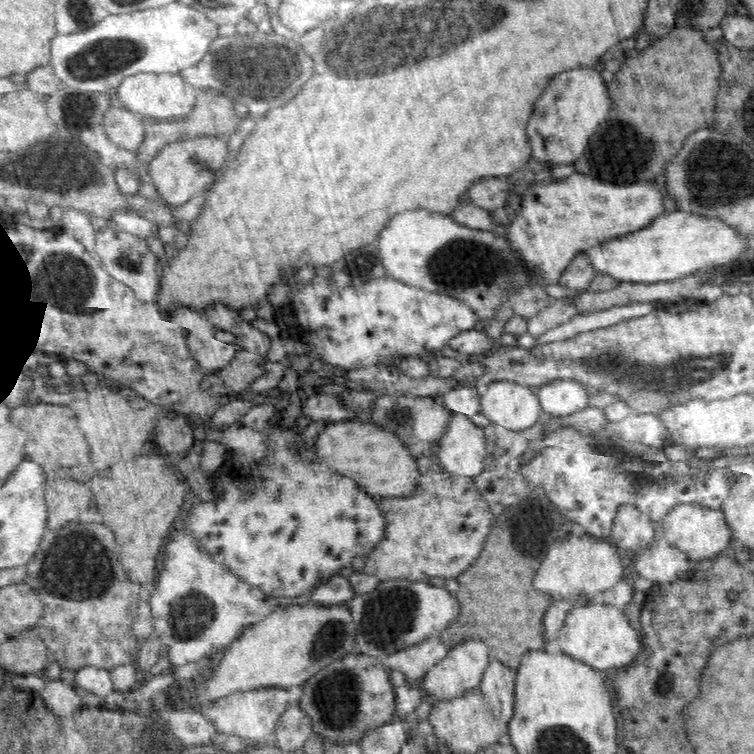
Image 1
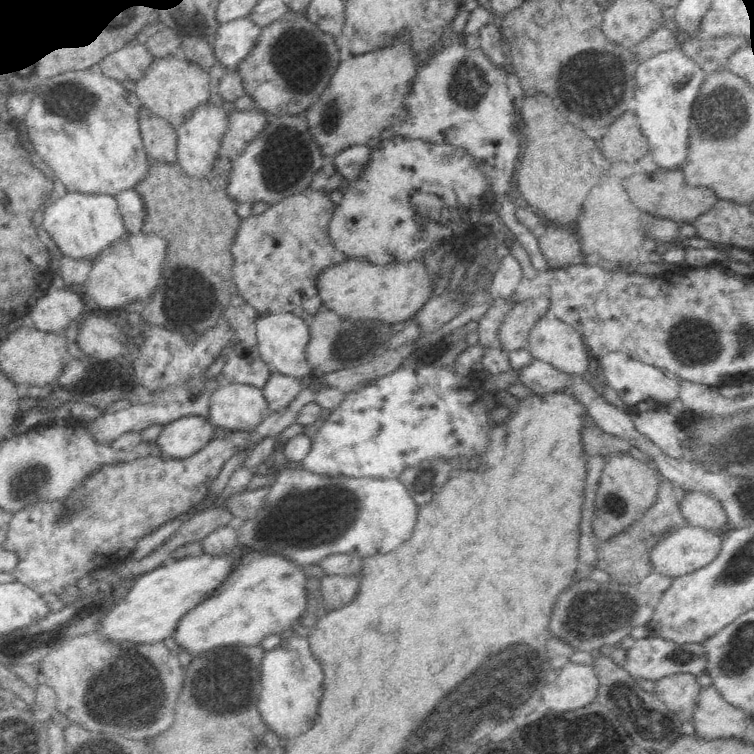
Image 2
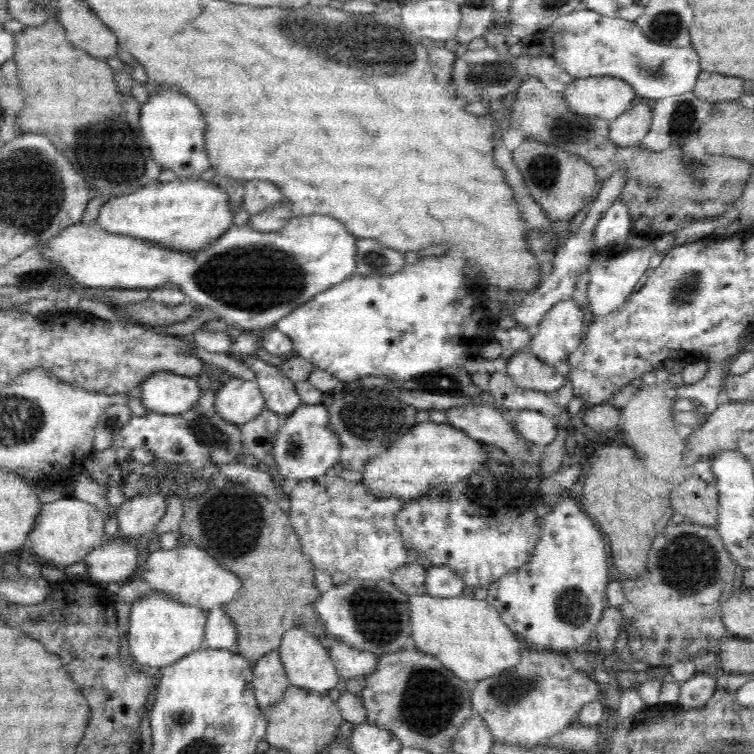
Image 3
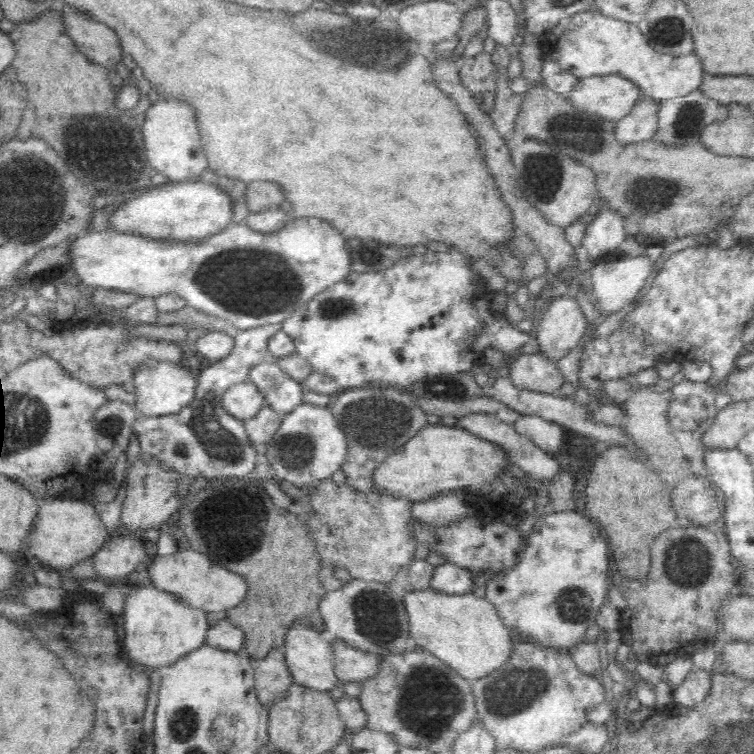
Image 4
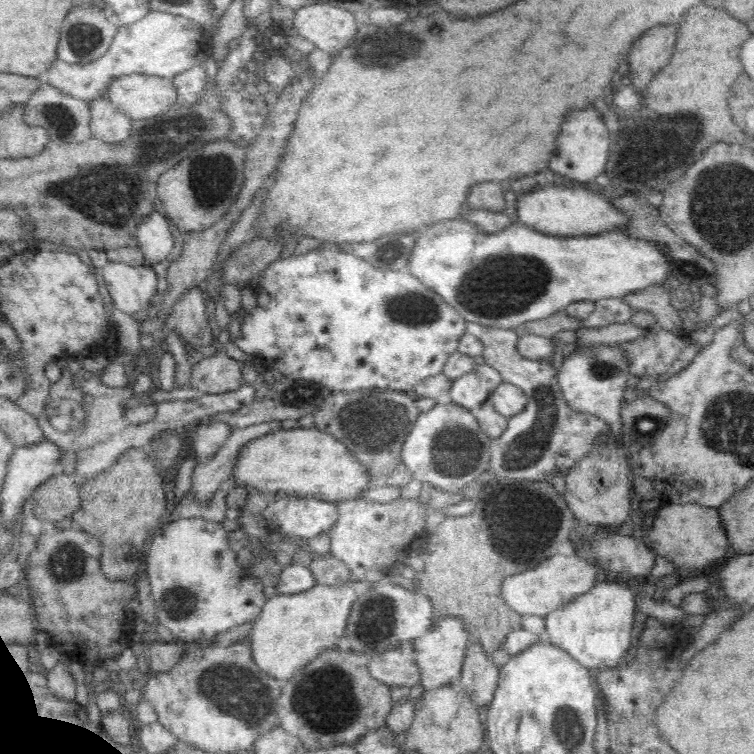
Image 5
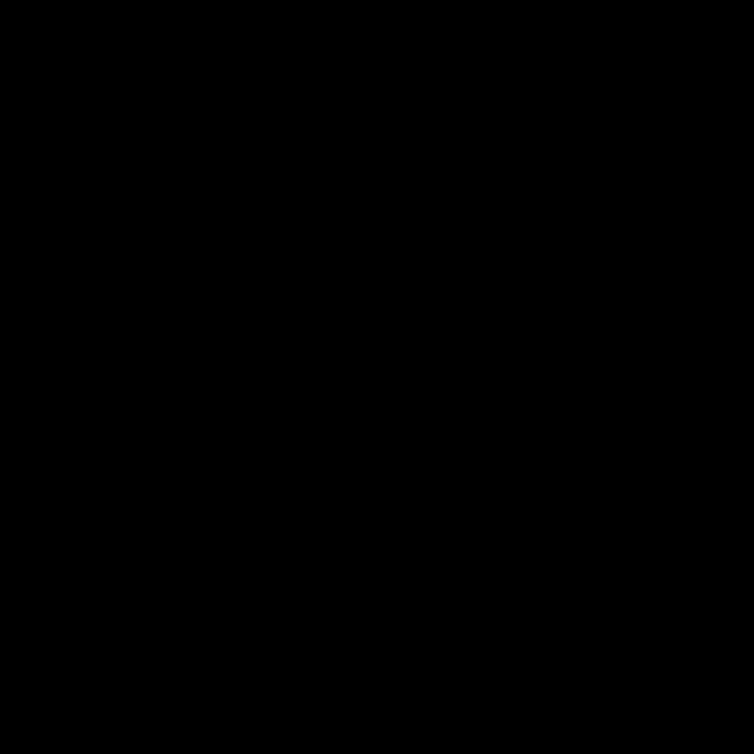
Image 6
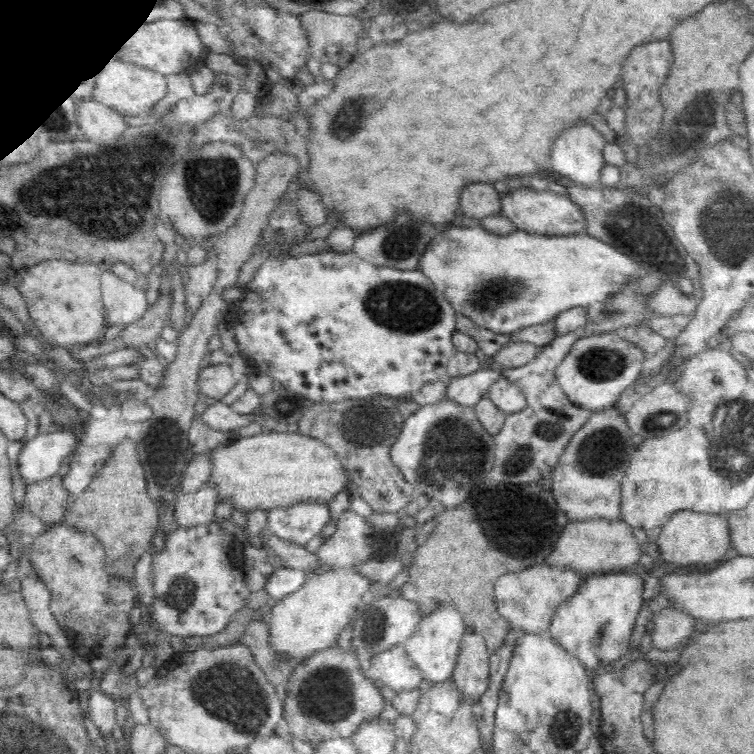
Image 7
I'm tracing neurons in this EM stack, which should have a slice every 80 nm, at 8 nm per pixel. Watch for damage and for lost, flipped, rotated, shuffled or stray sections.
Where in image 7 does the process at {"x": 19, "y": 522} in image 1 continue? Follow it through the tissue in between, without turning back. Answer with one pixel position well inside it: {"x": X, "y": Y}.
{"x": 41, "y": 457}

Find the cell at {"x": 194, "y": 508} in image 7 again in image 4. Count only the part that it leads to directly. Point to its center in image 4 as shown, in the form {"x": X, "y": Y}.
{"x": 531, "y": 460}

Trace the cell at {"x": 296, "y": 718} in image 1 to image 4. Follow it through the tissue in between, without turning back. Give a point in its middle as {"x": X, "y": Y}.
{"x": 472, "y": 749}

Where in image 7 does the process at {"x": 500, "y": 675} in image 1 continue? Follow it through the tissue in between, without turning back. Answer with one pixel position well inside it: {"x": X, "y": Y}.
{"x": 472, "y": 675}

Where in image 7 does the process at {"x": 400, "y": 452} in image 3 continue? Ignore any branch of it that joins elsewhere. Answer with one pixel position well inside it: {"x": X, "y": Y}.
{"x": 265, "y": 470}

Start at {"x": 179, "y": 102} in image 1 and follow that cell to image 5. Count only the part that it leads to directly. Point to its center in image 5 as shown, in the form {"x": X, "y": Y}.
{"x": 140, "y": 97}

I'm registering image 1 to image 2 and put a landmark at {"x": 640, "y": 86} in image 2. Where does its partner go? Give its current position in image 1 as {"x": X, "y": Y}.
{"x": 32, "y": 545}

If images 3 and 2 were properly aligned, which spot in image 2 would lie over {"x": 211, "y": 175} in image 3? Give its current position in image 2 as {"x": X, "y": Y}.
{"x": 303, "y": 627}

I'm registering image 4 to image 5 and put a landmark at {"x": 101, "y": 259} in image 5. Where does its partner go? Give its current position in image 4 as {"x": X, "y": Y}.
{"x": 652, "y": 259}

